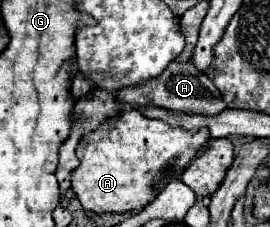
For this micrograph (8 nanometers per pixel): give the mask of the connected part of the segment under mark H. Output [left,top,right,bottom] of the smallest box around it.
[119,63,227,115]

